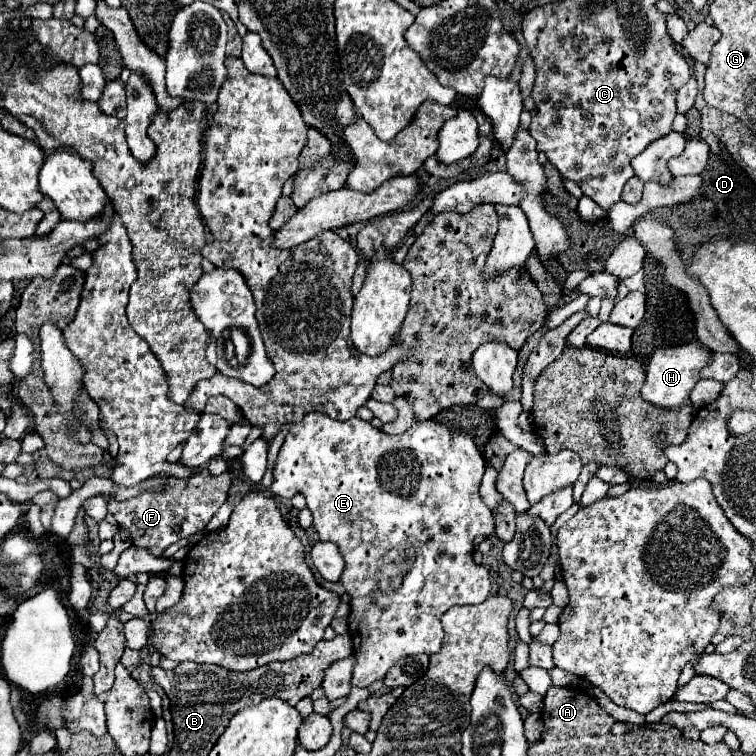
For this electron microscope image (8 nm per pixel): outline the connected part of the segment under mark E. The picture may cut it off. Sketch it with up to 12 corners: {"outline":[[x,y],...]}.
{"outline":[[434,418],[292,424],[352,596],[352,686],[436,654],[490,594],[486,462]]}

